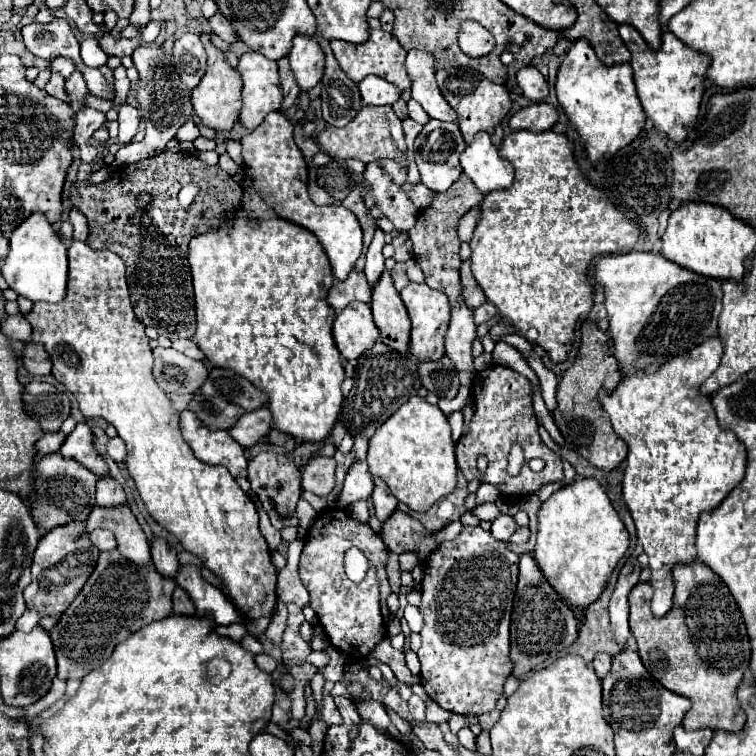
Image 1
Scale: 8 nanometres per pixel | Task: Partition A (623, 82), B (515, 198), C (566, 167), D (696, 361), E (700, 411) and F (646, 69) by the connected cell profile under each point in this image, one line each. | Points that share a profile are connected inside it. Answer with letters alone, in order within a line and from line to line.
A
B C
D E
F

